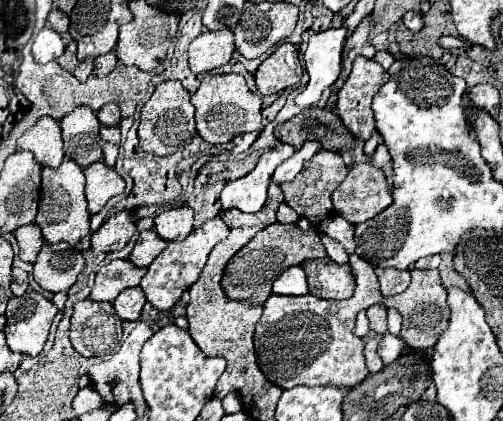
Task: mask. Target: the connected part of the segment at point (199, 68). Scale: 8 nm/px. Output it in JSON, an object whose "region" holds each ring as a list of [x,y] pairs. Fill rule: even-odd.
{"region":[[[228,28],[216,32],[206,30],[188,46],[190,70],[194,74],[202,74],[220,68],[230,62],[232,52],[234,52],[234,36]]]}

